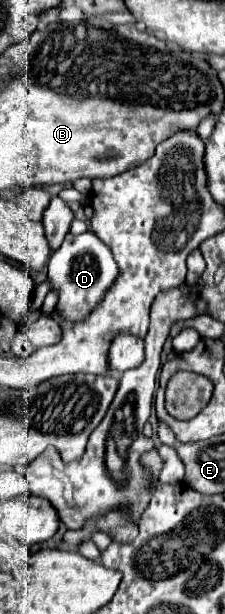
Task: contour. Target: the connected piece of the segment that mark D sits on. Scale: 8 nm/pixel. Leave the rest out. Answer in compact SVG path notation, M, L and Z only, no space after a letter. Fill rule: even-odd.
M85 232L79 236L67 234L63 244L51 254L47 274L51 290L55 290L59 296L57 314L69 324L87 320L89 314L99 306L107 290L117 282L119 274L121 272L111 250L93 232Z

